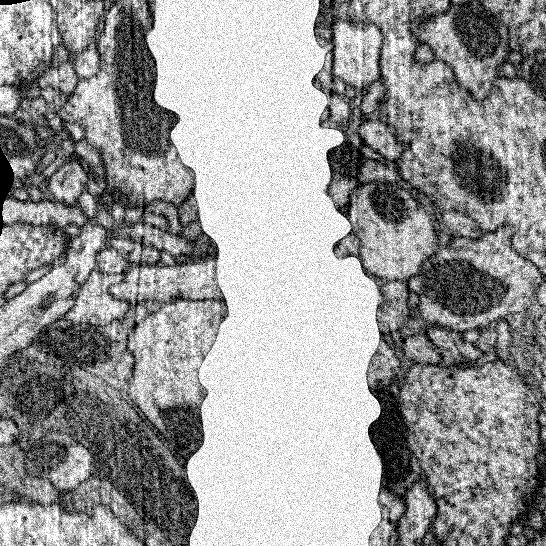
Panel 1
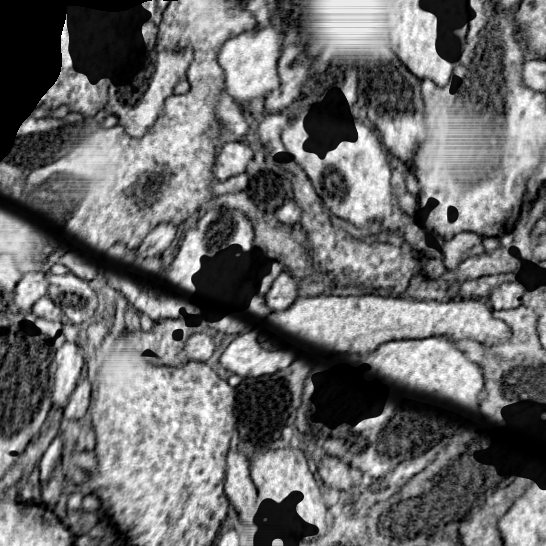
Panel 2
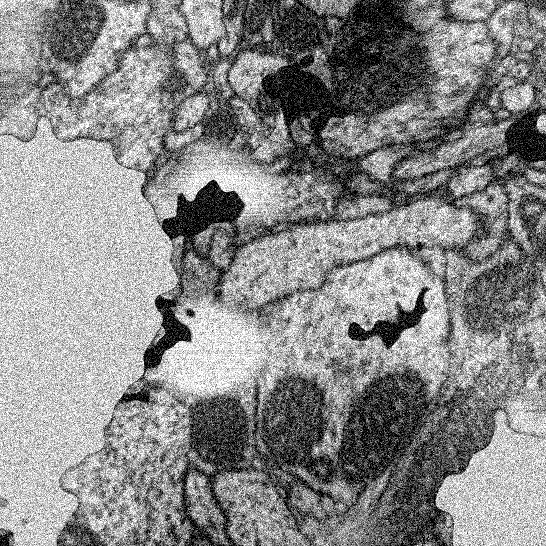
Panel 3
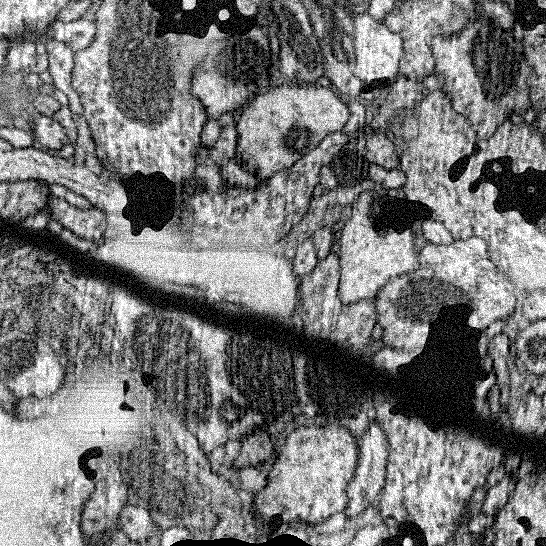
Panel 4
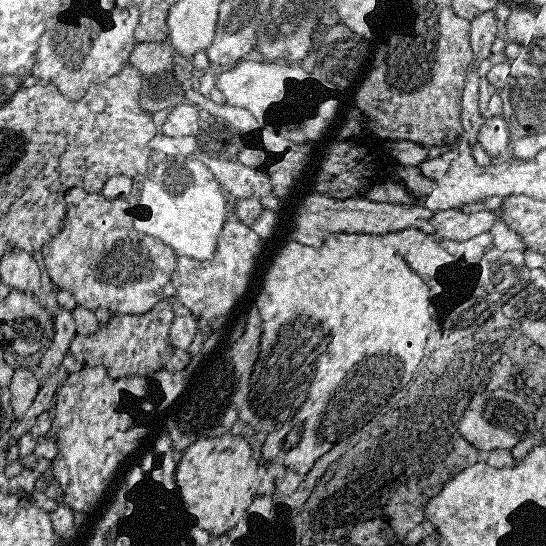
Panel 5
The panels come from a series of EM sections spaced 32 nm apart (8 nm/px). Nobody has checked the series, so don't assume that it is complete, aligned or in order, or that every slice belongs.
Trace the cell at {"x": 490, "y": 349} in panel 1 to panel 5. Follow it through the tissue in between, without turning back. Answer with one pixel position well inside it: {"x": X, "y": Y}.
{"x": 85, "y": 322}

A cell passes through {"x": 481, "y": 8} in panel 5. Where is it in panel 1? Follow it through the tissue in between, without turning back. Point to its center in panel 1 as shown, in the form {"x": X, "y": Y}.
{"x": 88, "y": 63}

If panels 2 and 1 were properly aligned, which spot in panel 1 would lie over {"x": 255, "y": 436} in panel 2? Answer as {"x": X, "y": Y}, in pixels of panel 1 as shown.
{"x": 390, "y": 464}

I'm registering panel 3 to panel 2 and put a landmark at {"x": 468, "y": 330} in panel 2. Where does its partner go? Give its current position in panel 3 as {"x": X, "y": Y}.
{"x": 424, "y": 233}

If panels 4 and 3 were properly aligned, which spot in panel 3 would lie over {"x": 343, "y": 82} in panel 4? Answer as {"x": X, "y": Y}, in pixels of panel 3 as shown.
{"x": 231, "y": 39}

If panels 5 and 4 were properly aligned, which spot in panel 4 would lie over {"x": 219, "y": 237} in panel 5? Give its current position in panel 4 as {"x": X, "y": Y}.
{"x": 340, "y": 273}

